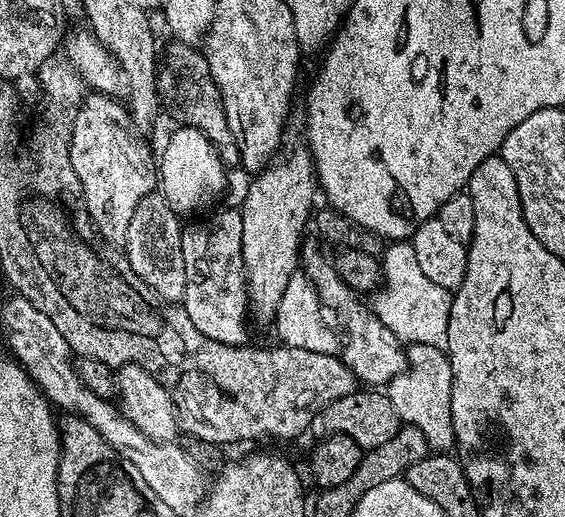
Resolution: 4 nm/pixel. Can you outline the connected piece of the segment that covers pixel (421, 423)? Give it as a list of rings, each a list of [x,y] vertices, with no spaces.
[[[425,344],[407,345],[408,364],[402,374],[398,374],[388,385],[386,394],[390,398],[390,406],[394,406],[394,414],[398,414],[401,425],[409,424],[422,432],[429,449],[444,454],[456,443],[454,426],[452,425],[452,367],[448,361],[448,353],[444,348],[435,348]]]

